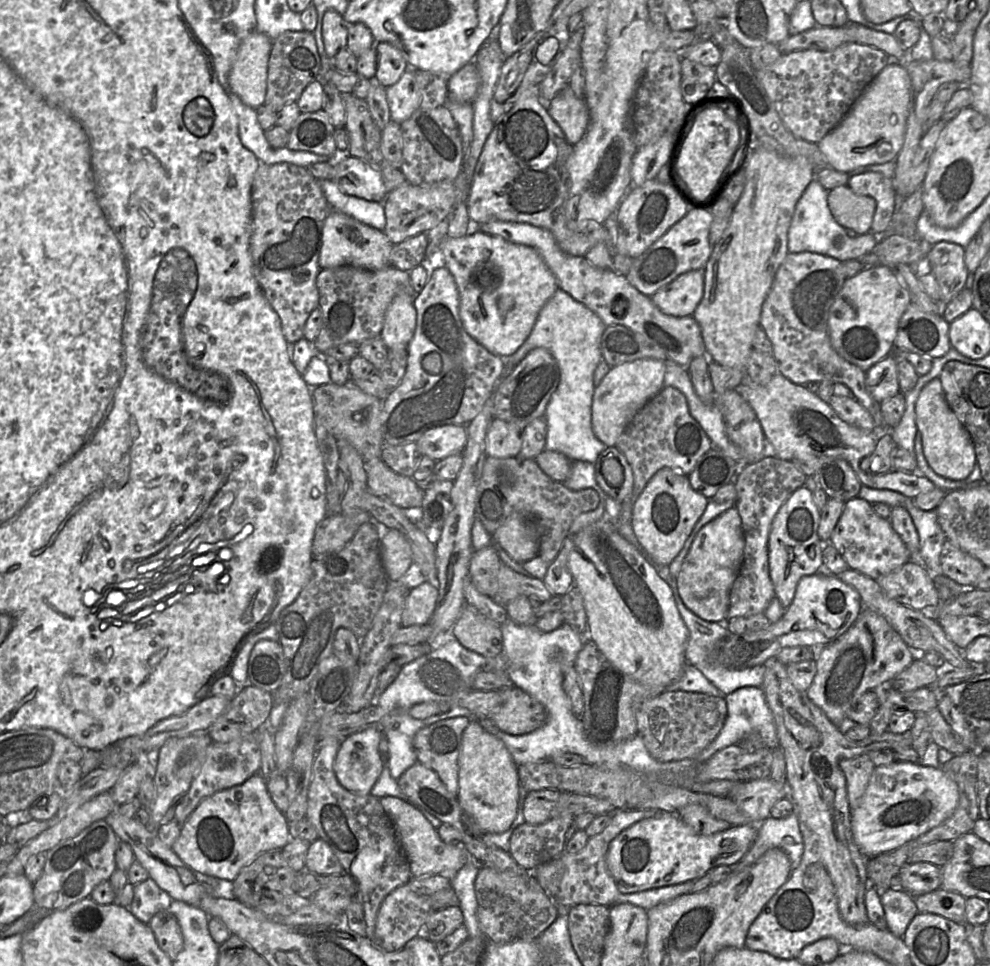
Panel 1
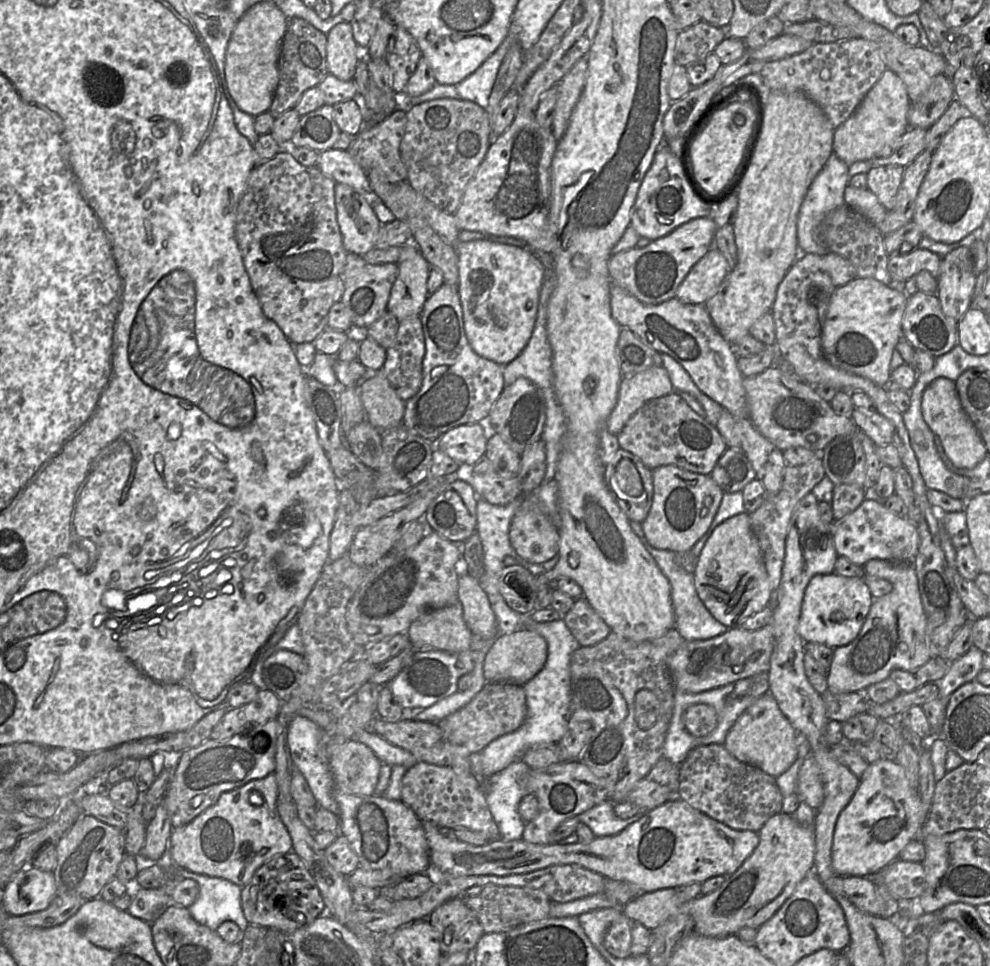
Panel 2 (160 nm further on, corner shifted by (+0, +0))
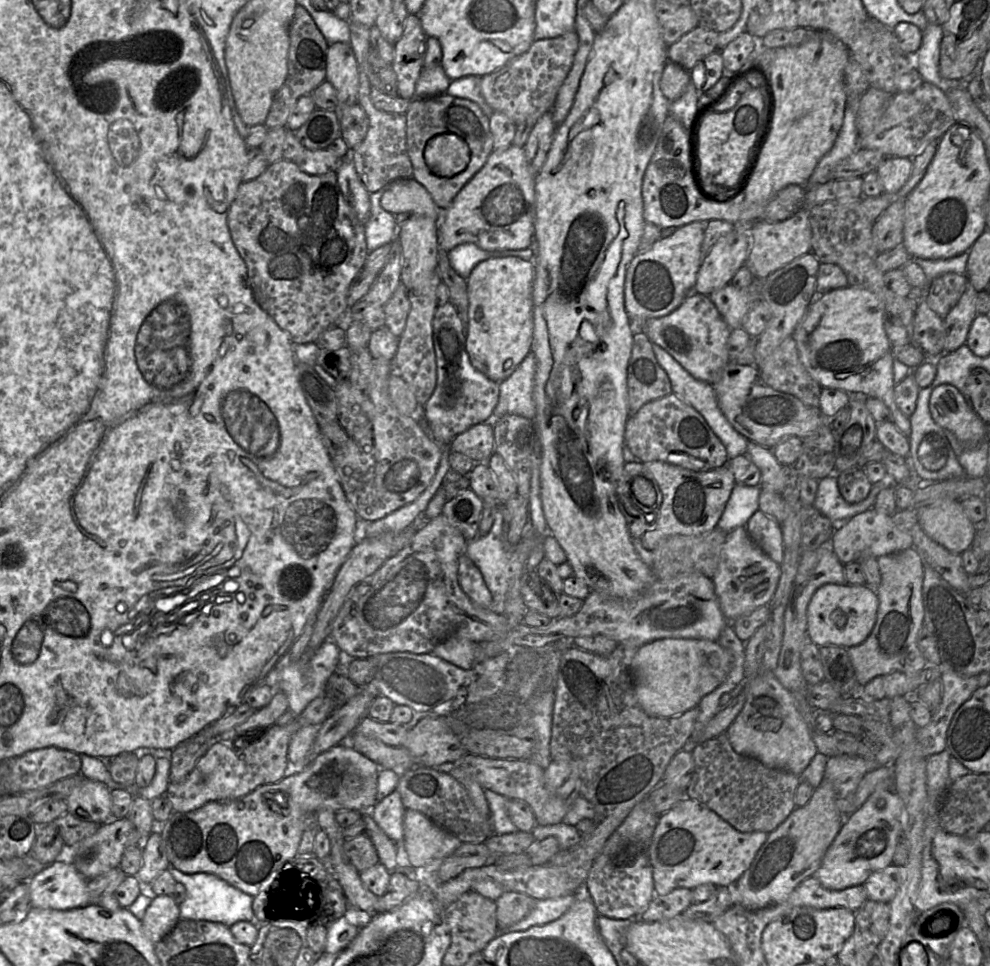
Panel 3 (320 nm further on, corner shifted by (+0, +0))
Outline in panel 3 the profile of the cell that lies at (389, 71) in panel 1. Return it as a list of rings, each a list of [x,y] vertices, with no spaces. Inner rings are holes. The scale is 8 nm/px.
[[[409,14],[402,37],[394,45],[392,63],[397,76],[398,93],[403,99],[415,98],[416,82],[424,68],[427,38],[419,16]]]

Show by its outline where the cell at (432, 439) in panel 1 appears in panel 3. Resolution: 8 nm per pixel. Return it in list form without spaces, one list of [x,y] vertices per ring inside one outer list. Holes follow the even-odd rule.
[[[492,416],[485,422],[475,424],[455,436],[449,444],[449,449],[462,453],[474,461],[486,462],[495,452],[494,426]]]

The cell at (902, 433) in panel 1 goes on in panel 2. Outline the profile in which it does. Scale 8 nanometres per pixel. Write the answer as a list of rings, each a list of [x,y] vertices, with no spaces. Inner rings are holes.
[[[932,367],[929,371],[918,373],[916,382],[912,389],[909,391],[909,408],[904,413],[902,413],[902,420],[908,432],[909,443],[917,459],[918,467],[926,487],[928,489],[943,492],[952,498],[964,500],[965,488],[970,483],[970,479],[957,475],[946,468],[937,452],[934,443],[935,435],[928,427],[921,414],[922,394],[925,388],[931,383],[932,378],[936,376],[930,375],[929,378],[925,378],[925,374],[930,373],[933,369],[934,367]]]

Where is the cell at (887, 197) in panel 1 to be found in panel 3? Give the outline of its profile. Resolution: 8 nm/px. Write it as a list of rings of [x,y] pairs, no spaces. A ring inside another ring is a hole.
[[[886,157],[876,170],[883,186],[883,193],[897,193],[908,181],[912,168],[912,158]]]

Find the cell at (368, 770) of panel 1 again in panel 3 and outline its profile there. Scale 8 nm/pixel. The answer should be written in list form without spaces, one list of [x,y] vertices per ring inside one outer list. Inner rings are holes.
[[[340,743],[318,756],[313,756],[303,769],[289,770],[278,782],[261,785],[247,795],[232,801],[208,802],[188,813],[173,812],[169,819],[163,824],[158,824],[156,829],[166,845],[170,867],[186,874],[215,875],[252,897],[261,891],[270,894],[280,870],[289,860],[297,856],[303,832],[309,827],[310,818],[315,816],[319,810],[369,812],[374,807],[377,803],[379,770],[376,763],[348,743]],[[283,791],[288,794],[286,809],[272,805],[274,795]]]

